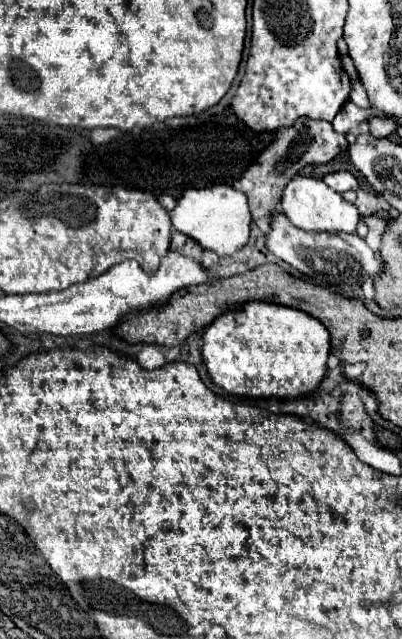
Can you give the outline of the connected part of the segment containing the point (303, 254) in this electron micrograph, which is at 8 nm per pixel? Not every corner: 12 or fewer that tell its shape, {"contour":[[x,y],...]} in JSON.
{"contour":[[272,214],[266,248],[342,296],[382,264],[358,234]]}

